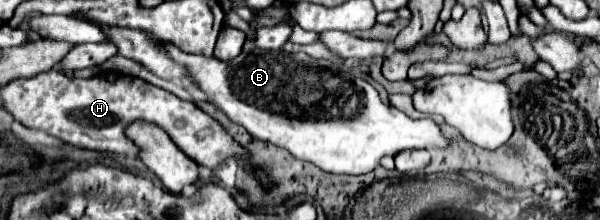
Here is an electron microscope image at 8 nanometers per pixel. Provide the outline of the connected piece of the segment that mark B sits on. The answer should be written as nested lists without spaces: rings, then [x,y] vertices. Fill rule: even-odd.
[[[165,43],[169,55],[183,63],[199,87],[205,91],[207,99],[219,107],[233,123],[243,125],[255,139],[269,141],[287,149],[293,157],[309,161],[327,173],[345,175],[365,175],[371,173],[379,161],[389,155],[395,157],[405,149],[447,149],[451,141],[441,133],[433,119],[411,119],[393,105],[385,105],[373,85],[361,77],[353,77],[327,59],[313,59],[305,53],[277,53],[277,51],[253,51],[241,53],[231,63],[223,63],[215,57],[201,57],[179,51],[175,45]]]

